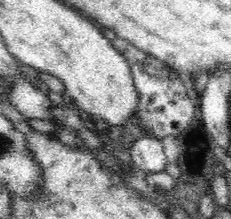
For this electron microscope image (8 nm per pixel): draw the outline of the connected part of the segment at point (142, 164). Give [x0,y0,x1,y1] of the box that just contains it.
[129,136,168,173]

